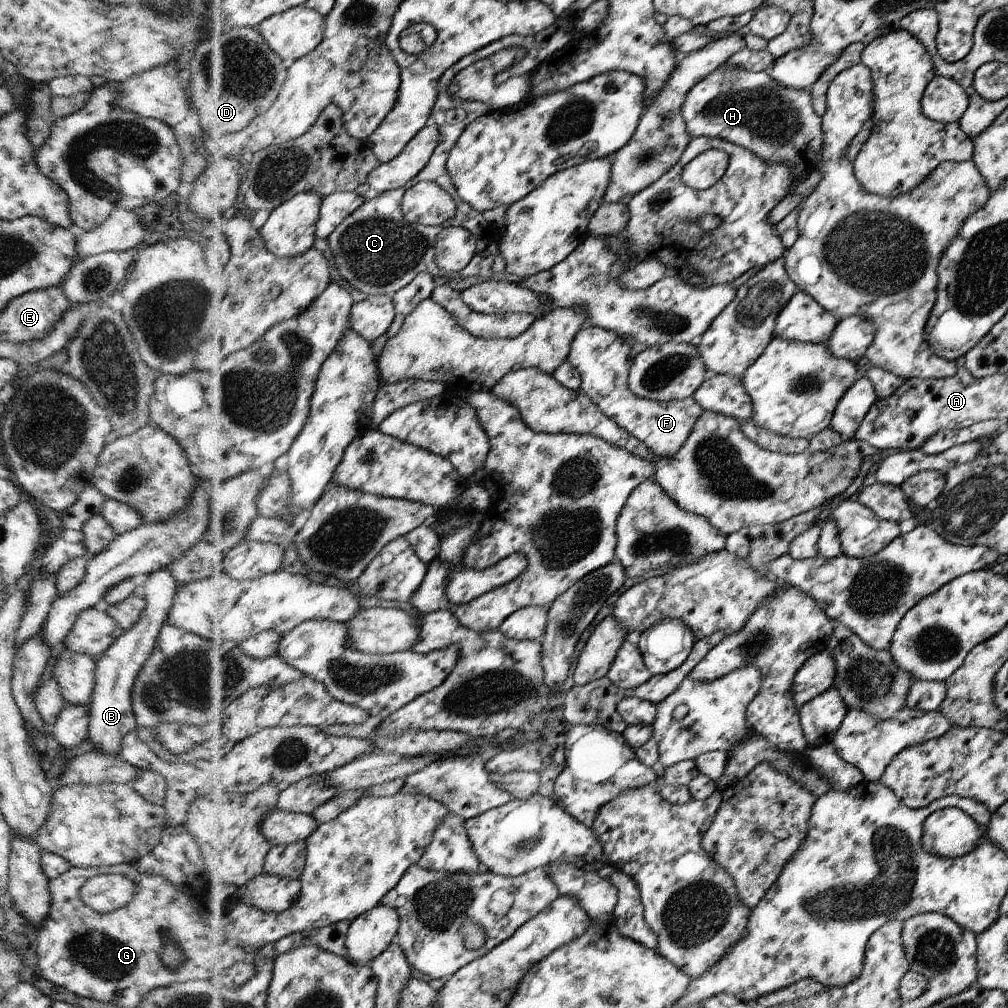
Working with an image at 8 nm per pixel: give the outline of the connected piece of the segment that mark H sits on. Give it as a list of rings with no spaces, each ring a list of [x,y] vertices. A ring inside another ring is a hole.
[[[724,63],[714,70],[708,78],[700,80],[688,94],[683,114],[691,138],[718,137],[725,141],[747,148],[760,155],[767,163],[784,162],[790,168],[790,176],[801,183],[823,157],[825,132],[823,117],[814,110],[814,98],[807,88],[788,88],[780,86],[768,71],[752,72],[740,70],[736,66]]]

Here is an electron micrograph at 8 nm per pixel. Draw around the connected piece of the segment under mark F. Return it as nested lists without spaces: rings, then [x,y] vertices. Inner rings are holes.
[[[584,325],[576,333],[567,361],[581,374],[580,390],[584,391],[608,418],[615,419],[620,426],[624,426],[624,430],[630,431],[637,439],[645,442],[652,454],[656,454],[660,458],[670,458],[682,448],[692,433],[694,424],[703,414],[704,408],[693,397],[684,398],[683,401],[662,402],[640,398],[639,395],[636,395],[629,386],[630,370],[634,364],[630,359],[630,351],[629,341],[624,339],[622,335],[616,334],[614,330],[604,330],[602,326]]]

